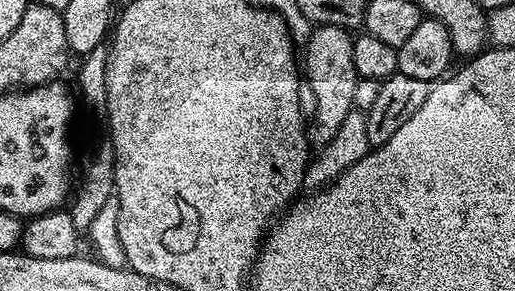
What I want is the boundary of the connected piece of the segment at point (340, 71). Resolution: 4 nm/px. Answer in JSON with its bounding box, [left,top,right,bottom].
[304,24,359,150]

